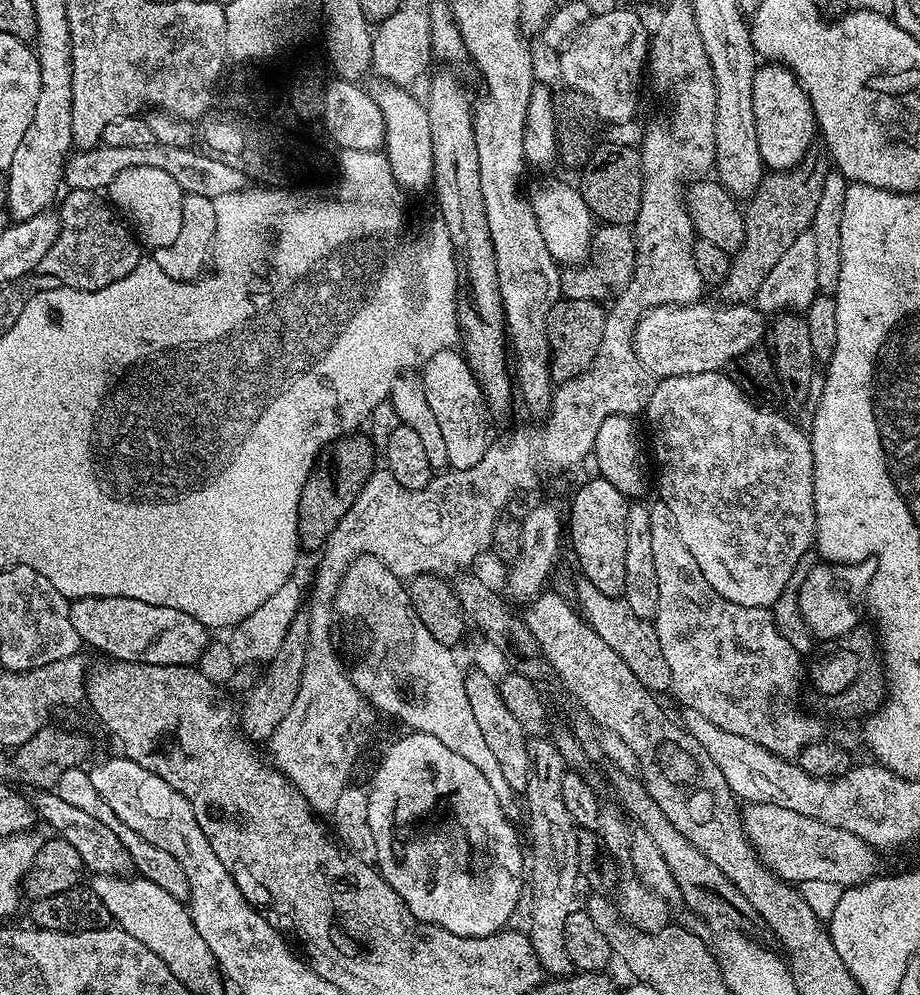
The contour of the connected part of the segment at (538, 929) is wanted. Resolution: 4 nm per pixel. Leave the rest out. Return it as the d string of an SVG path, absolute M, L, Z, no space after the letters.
M532 738L528 741L528 749L530 750L530 762L532 763L532 769L528 775L528 785L526 790L522 793L523 803L526 805L526 816L528 812L528 832L532 835L532 852L530 848L530 888L532 884L532 913L528 916L528 925L526 925L526 931L530 942L534 946L534 954L538 954L538 962L543 966L545 973L552 978L563 978L573 975L574 969L570 962L570 954L566 950L566 938L564 937L564 931L566 930L566 918L570 918L570 914L577 907L576 904L576 891L582 888L582 877L580 874L580 867L578 866L578 829L574 818L570 818L570 810L566 810L566 802L562 802L562 778L566 771L566 761L564 756L556 749L555 743L548 738Z

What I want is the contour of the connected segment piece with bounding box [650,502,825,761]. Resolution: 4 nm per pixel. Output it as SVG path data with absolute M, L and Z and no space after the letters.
M656 502L650 507L650 539L654 553L654 567L658 573L658 610L655 626L658 646L670 665L671 695L681 700L684 708L710 718L714 726L742 738L750 738L758 746L770 750L784 760L795 761L808 744L823 741L824 728L816 716L796 708L800 704L801 653L786 642L767 608L738 606L722 598L706 582L694 554L686 550L682 534L678 534L678 522L670 514L670 506Z

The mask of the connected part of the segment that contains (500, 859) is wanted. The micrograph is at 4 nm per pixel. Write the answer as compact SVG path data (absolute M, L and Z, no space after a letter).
M409 731L408 736L404 736L388 753L384 756L384 761L376 768L376 777L372 780L372 788L367 789L368 801L370 802L370 830L374 830L374 842L376 843L376 864L385 882L396 891L406 902L410 914L419 920L421 924L437 924L450 934L459 936L494 936L505 927L504 924L516 912L516 903L520 900L520 887L525 887L526 880L520 875L526 872L526 852L520 849L520 836L516 833L513 821L498 806L498 798L494 798L494 790L490 790L490 782L482 778L482 770L474 766L462 754L454 754L447 746L442 746L438 738L434 738L425 732Z

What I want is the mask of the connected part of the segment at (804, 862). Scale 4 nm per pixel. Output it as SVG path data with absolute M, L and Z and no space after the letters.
M749 803L742 815L744 832L760 861L780 879L793 885L834 882L843 890L858 887L877 875L877 849L858 838L858 834L850 834L850 830L830 826L830 822L818 822L818 818L806 818L806 814L773 804Z

